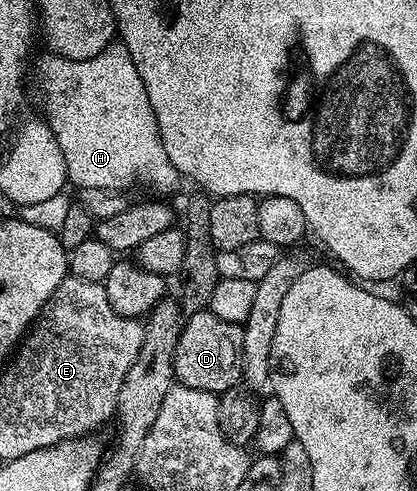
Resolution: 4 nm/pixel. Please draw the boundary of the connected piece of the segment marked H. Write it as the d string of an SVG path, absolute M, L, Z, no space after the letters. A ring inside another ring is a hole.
M113 40L104 51L88 60L70 60L57 56L47 57L40 62L40 90L44 93L45 115L43 114L43 117L58 140L58 148L62 148L62 156L66 160L66 168L68 169L69 183L79 189L102 188L124 192L128 190L127 186L132 186L135 182L145 182L146 185L153 186L156 190L175 191L180 186L179 182L182 182L182 175L176 171L174 164L170 164L170 156L166 156L166 148L162 148L162 136L158 132L158 120L154 120L154 108L150 108L150 96L146 96L146 84L142 84L142 76L138 76L138 68L134 68L134 60L130 60L130 52L124 47L124 43Z

